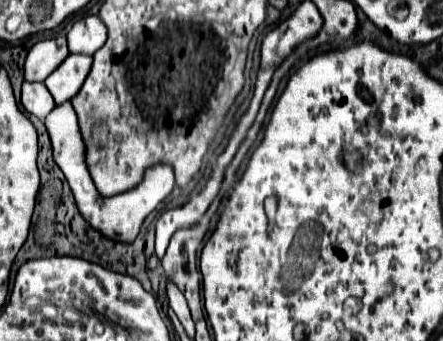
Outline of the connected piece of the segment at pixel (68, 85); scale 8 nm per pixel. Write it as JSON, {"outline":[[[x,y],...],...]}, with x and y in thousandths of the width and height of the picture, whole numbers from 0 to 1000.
{"outline":[[[156,161],[102,232],[102,249],[129,308],[138,308],[142,296],[156,296],[183,261],[192,226],[205,208],[205,191],[210,191],[210,167],[201,161]]]}

